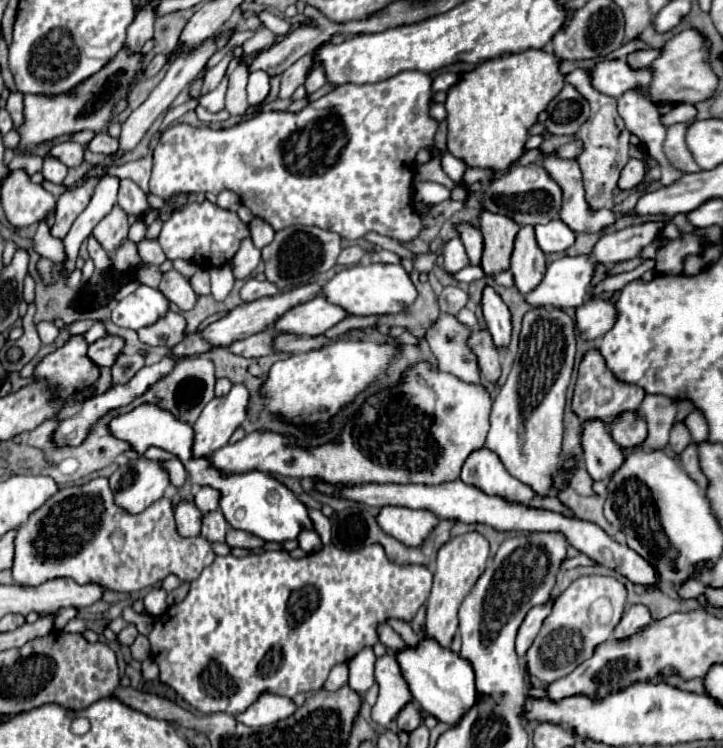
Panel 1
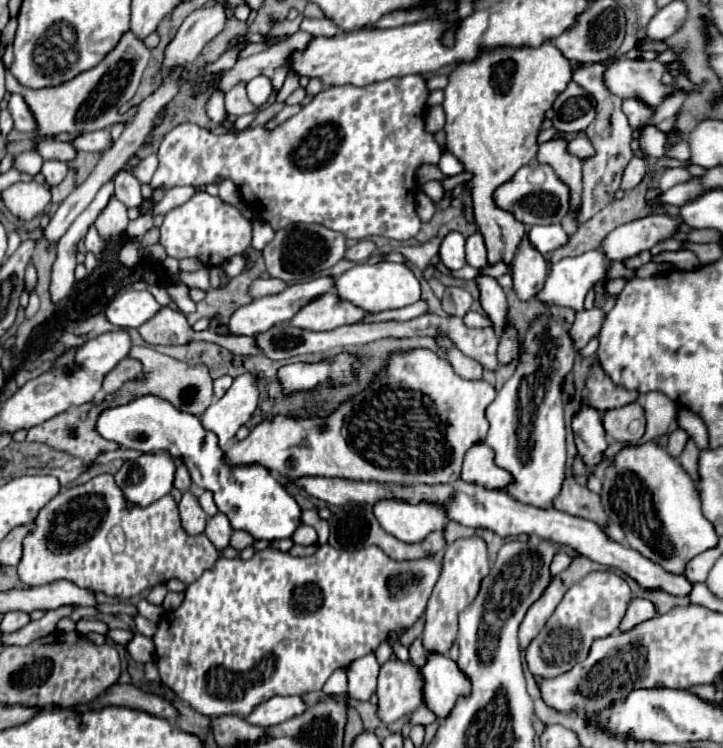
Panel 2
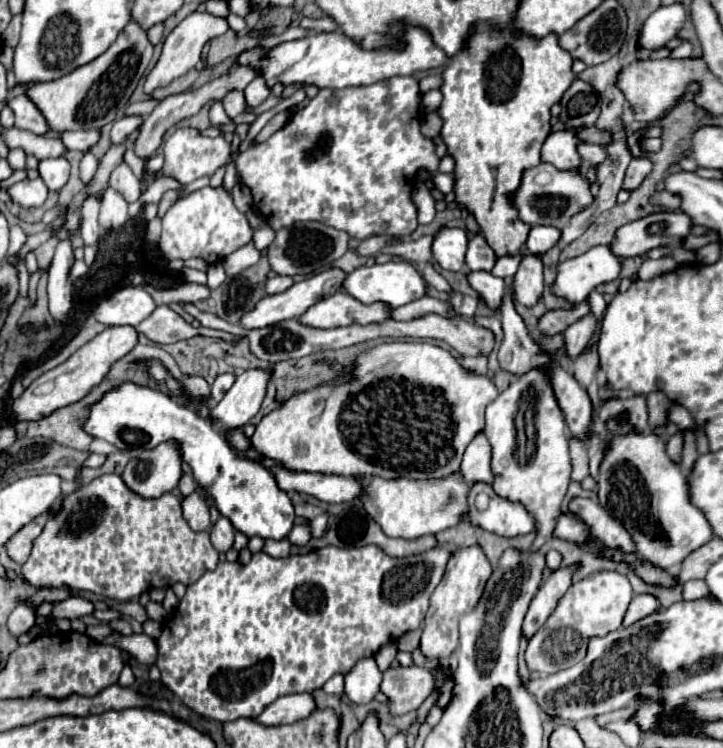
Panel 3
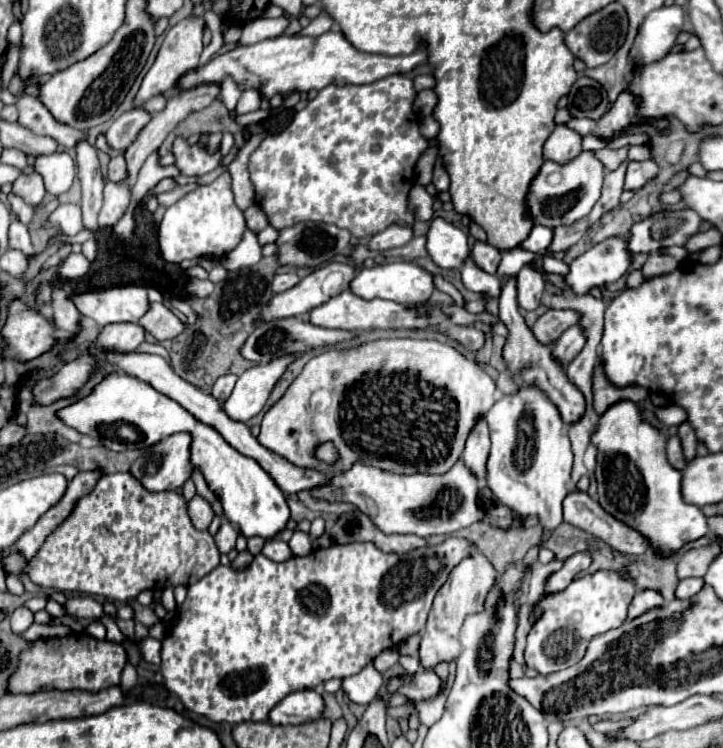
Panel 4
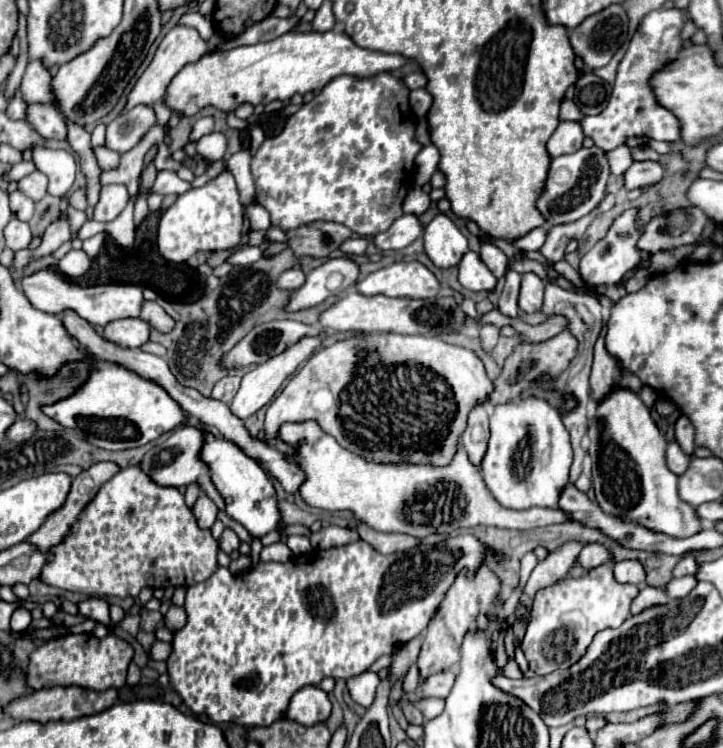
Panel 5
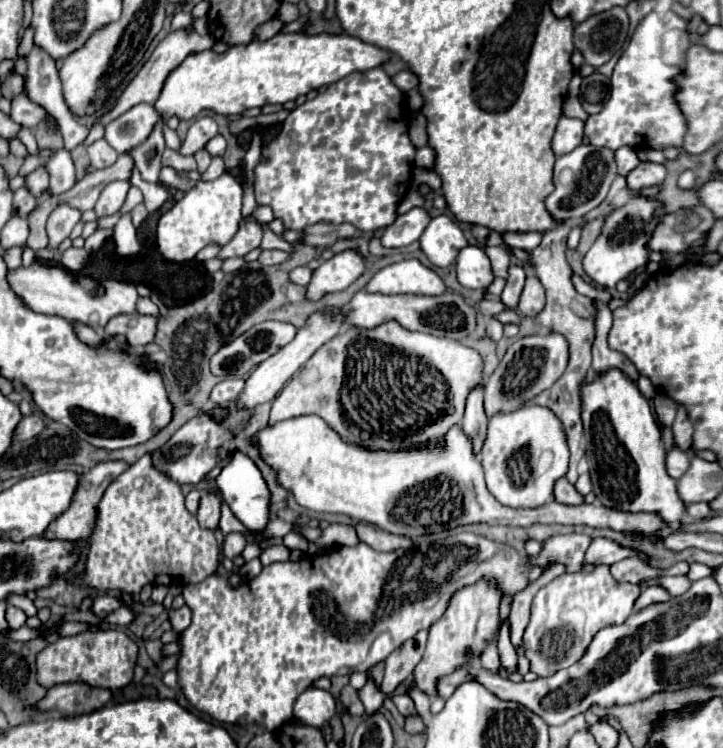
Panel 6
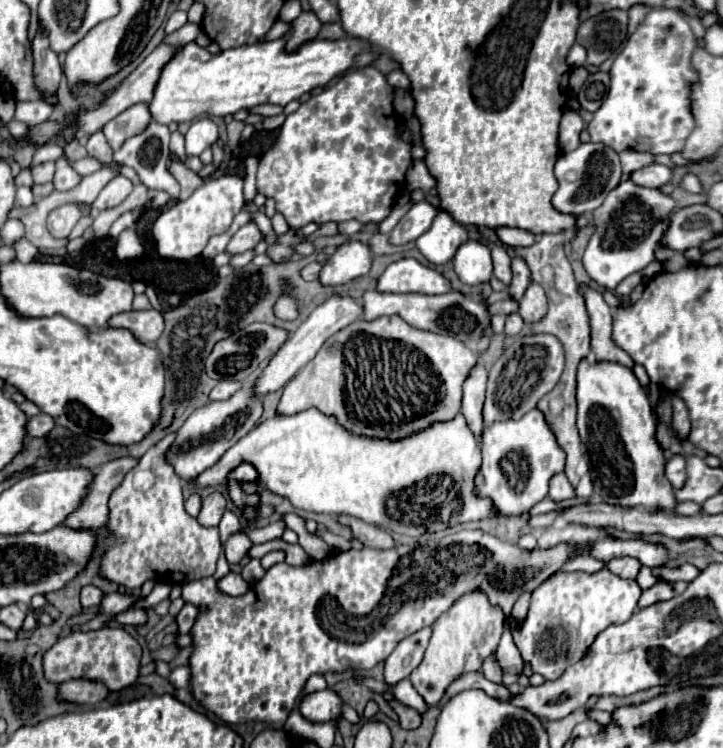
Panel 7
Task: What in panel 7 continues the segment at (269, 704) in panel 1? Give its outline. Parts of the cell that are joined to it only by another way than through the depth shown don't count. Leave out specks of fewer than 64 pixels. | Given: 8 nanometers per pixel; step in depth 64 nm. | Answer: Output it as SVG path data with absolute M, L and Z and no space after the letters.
M330 688L306 694L300 700L300 712L310 722L338 720L342 716L342 706L344 706L342 698Z

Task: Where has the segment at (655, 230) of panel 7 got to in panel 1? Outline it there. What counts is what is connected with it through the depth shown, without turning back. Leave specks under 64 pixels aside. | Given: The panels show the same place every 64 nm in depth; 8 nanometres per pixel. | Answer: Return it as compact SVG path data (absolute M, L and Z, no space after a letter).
M564 256L548 264L544 280L526 294L532 306L554 306L554 308L578 308L588 296L588 284L596 272L596 260L588 256Z

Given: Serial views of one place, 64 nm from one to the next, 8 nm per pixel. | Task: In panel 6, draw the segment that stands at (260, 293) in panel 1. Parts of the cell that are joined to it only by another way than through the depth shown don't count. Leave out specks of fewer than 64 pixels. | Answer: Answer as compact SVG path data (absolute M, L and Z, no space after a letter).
M300 266L300 268L294 268L292 272L290 272L290 280L292 282L296 282L296 284L308 284L310 280L312 280L312 268L308 268L308 266Z

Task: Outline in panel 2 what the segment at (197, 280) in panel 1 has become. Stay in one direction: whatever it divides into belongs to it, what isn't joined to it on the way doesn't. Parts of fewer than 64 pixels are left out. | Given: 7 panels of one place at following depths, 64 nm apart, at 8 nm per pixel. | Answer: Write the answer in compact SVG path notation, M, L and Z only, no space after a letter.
M196 270L196 272L180 272L180 280L190 286L190 288L200 288L200 290L210 290L210 282L208 282L208 270Z

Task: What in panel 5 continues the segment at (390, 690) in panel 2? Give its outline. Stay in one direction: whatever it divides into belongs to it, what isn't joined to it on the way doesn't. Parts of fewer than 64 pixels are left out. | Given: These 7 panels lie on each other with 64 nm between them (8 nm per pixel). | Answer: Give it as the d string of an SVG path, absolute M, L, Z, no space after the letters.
M448 670L448 672L440 672L430 676L428 680L420 682L420 692L418 698L430 698L430 696L438 696L438 698L446 698L452 684L456 680L456 672Z

